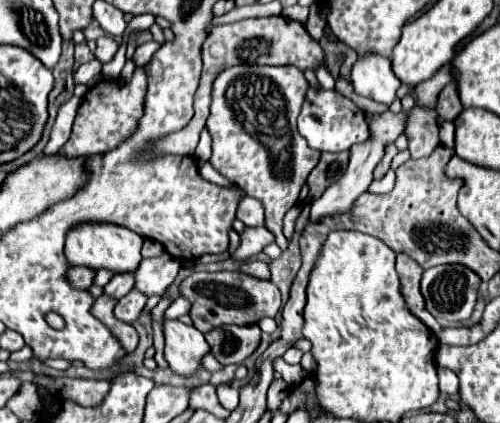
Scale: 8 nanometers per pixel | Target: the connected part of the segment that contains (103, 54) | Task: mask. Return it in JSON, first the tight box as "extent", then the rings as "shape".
{"extent":[95,37,117,63],"shape":[[[99,37],[99,39],[97,39],[95,57],[97,57],[101,63],[111,61],[115,53],[117,53],[117,43],[115,43],[113,37]]]}

